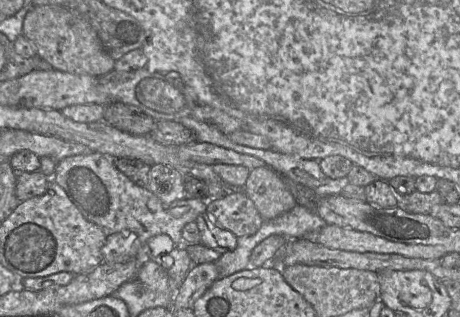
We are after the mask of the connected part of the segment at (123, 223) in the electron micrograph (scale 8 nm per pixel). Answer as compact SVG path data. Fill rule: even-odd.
M91 151L88 154L70 156L56 163L54 181L61 186L82 215L100 226L106 235L130 230L137 234L140 244L148 244L150 238L168 235L174 247L185 247L183 227L206 212L207 199L182 199L165 204L161 199L131 181L117 169L110 157Z

